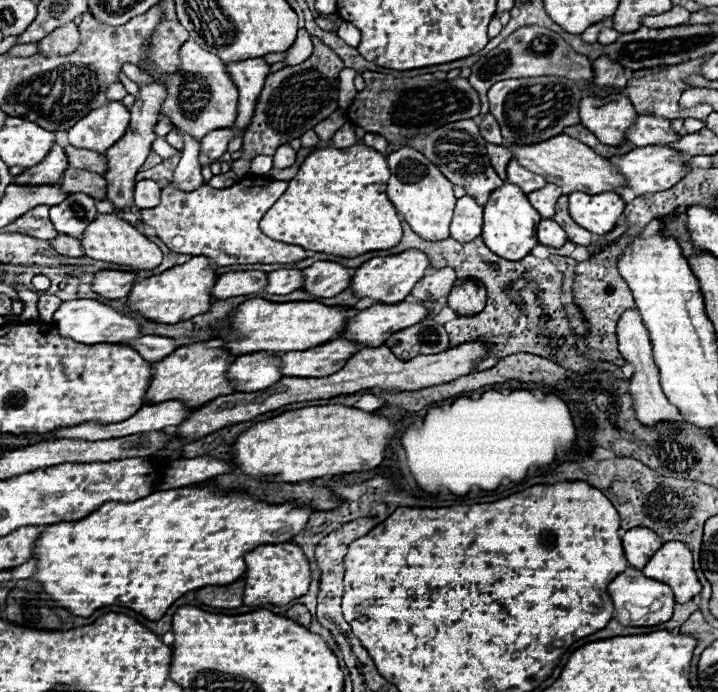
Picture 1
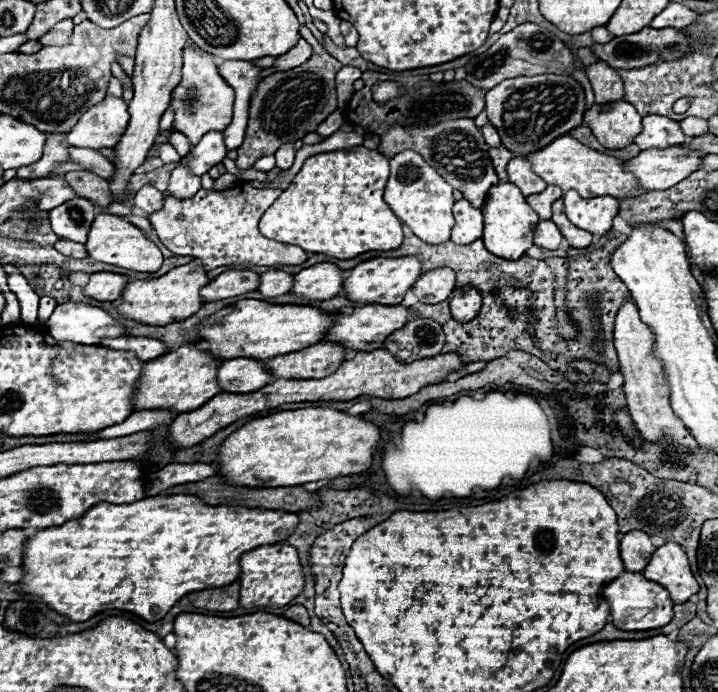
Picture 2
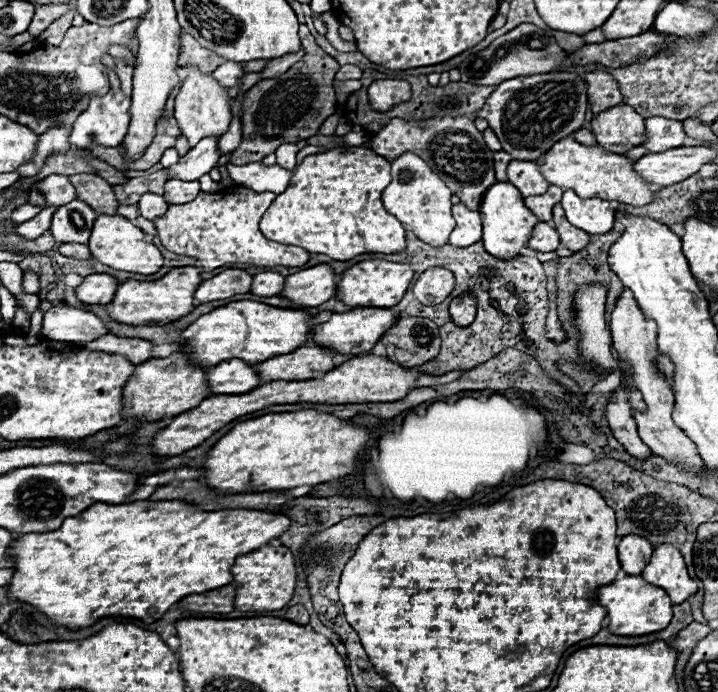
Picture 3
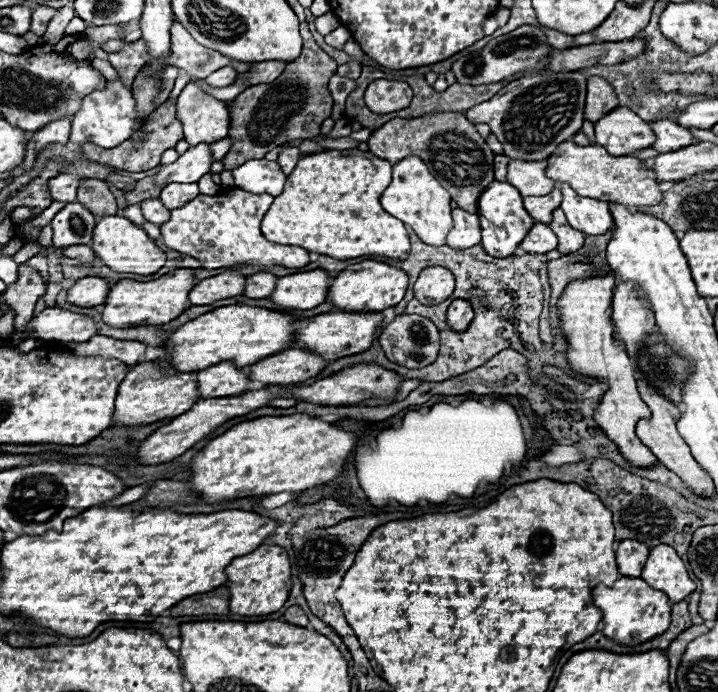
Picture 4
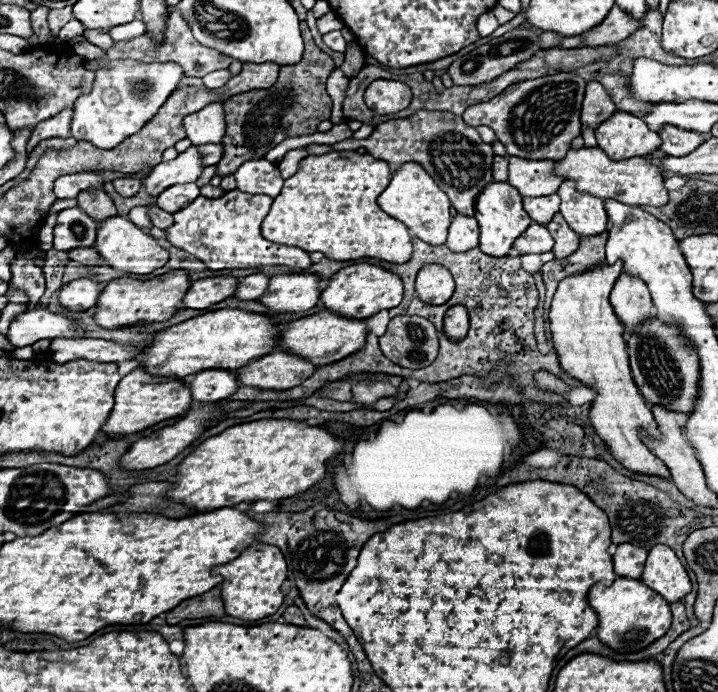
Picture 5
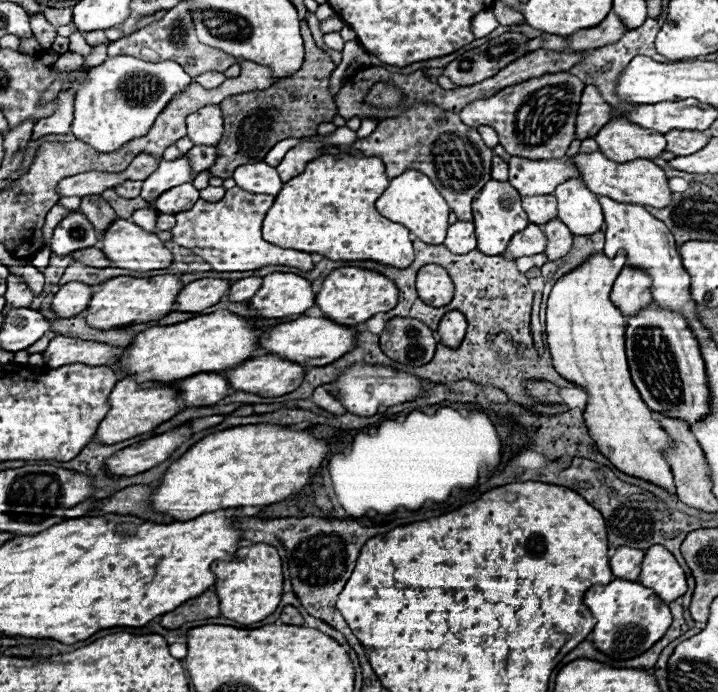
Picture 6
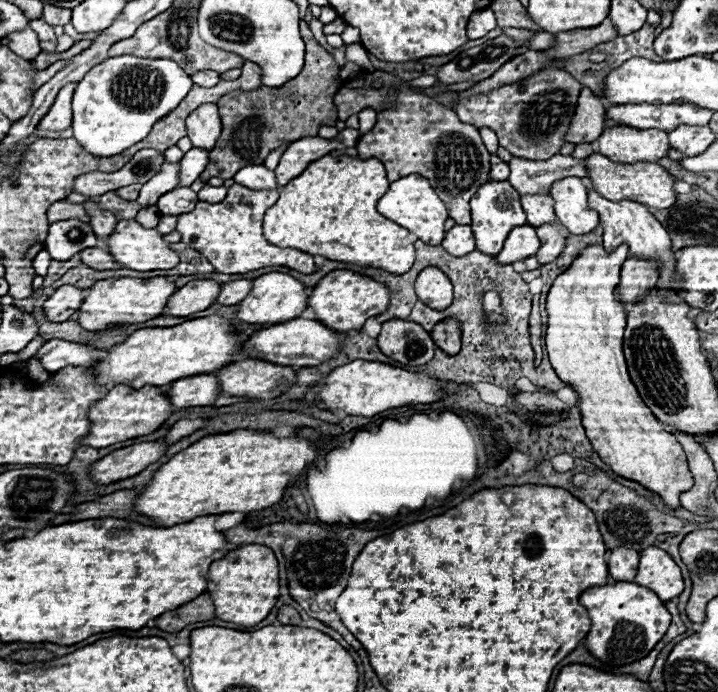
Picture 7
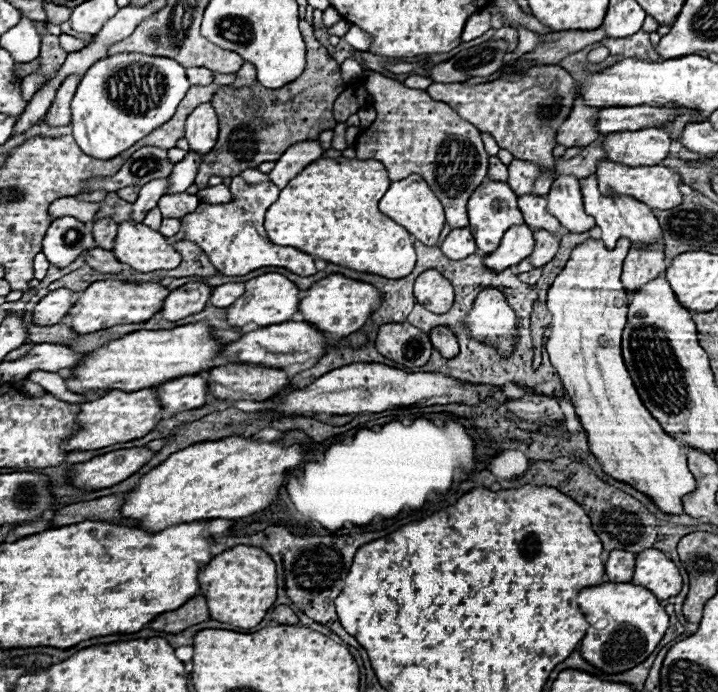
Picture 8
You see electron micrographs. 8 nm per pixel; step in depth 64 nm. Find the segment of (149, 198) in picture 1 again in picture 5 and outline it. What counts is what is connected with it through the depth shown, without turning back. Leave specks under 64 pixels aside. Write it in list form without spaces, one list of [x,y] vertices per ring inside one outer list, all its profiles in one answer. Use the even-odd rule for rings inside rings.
[[[152,204],[152,206],[146,206],[148,208],[148,216],[150,216],[150,222],[152,222],[152,226],[156,226],[156,228],[168,228],[168,224],[172,224],[172,214],[170,212],[164,212],[164,210],[160,210],[156,204]]]

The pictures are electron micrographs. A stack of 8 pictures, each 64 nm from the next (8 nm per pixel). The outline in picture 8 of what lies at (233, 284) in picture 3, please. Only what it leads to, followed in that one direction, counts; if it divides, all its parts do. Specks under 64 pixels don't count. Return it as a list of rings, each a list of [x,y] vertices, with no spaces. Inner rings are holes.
[[[188,282],[170,292],[170,296],[164,300],[158,316],[164,320],[182,320],[190,314],[196,314],[206,308],[206,304],[212,296],[212,290],[214,288],[208,284]]]

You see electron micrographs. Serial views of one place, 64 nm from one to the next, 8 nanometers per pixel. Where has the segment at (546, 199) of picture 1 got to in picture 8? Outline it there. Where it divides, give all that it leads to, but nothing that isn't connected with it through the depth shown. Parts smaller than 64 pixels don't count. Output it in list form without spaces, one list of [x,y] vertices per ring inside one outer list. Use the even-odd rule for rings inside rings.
[[[520,196],[518,206],[524,214],[524,222],[536,230],[536,228],[548,228],[552,234],[558,234],[560,222],[546,210],[548,200],[544,196]]]

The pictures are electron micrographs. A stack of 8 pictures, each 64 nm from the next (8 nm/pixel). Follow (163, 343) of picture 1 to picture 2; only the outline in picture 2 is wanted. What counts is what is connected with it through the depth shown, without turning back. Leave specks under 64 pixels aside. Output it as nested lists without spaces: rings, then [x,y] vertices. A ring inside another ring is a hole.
[[[124,336],[120,340],[104,340],[104,342],[100,342],[100,346],[116,348],[116,350],[130,350],[142,362],[156,360],[166,354],[166,344],[162,340],[146,338],[146,336]]]

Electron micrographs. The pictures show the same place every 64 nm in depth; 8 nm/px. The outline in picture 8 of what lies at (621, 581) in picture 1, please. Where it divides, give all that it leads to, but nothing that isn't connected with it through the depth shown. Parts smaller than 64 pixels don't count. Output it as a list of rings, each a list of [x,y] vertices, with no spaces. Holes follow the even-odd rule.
[[[606,582],[584,588],[576,596],[576,602],[590,622],[590,628],[580,642],[580,652],[590,664],[606,674],[624,672],[644,662],[668,630],[668,614],[658,598],[632,582]]]

